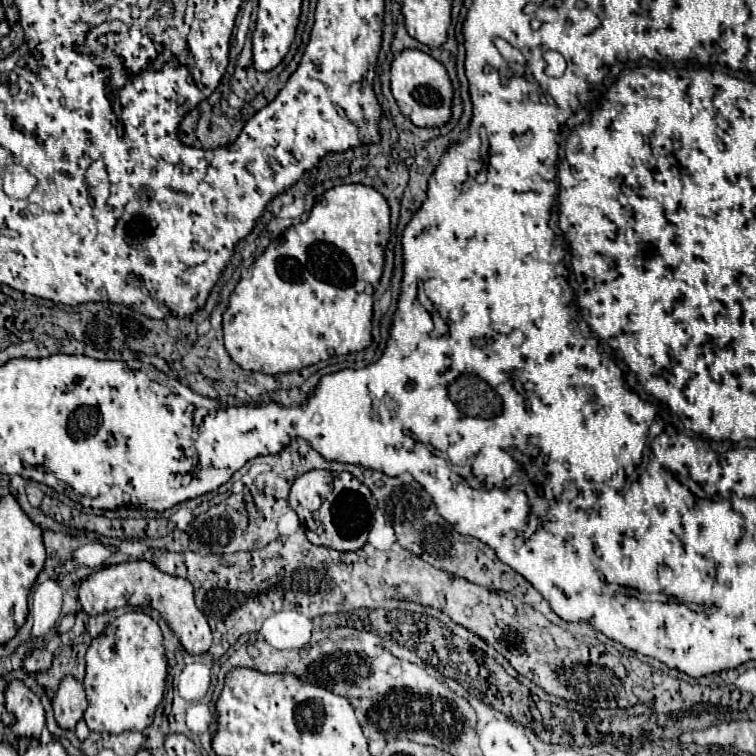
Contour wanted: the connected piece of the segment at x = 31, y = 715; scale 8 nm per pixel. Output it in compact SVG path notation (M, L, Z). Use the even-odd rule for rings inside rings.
M11 680L5 690L7 712L13 714L11 730L17 736L39 738L45 728L45 710L37 694L33 694L21 680Z

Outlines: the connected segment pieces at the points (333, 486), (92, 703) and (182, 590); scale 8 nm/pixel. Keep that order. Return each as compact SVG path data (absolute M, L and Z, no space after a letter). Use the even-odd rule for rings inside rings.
M309 470L299 476L289 494L289 506L297 512L301 524L305 526L307 540L317 546L327 546L339 552L359 550L367 542L371 528L371 492L349 472L329 472L329 470Z
M127 612L117 616L105 632L93 638L85 652L85 680L87 694L85 722L93 732L143 732L151 726L157 706L165 694L167 656L159 624L145 612Z
M147 560L137 562L123 562L109 568L101 568L95 574L91 574L85 582L79 586L79 604L87 614L101 614L125 604L131 606L145 606L145 602L155 608L169 624L169 628L179 638L181 646L187 654L203 654L211 646L211 628L205 620L205 616L199 612L193 600L193 586L189 580L179 576L169 576L161 572L155 564Z

